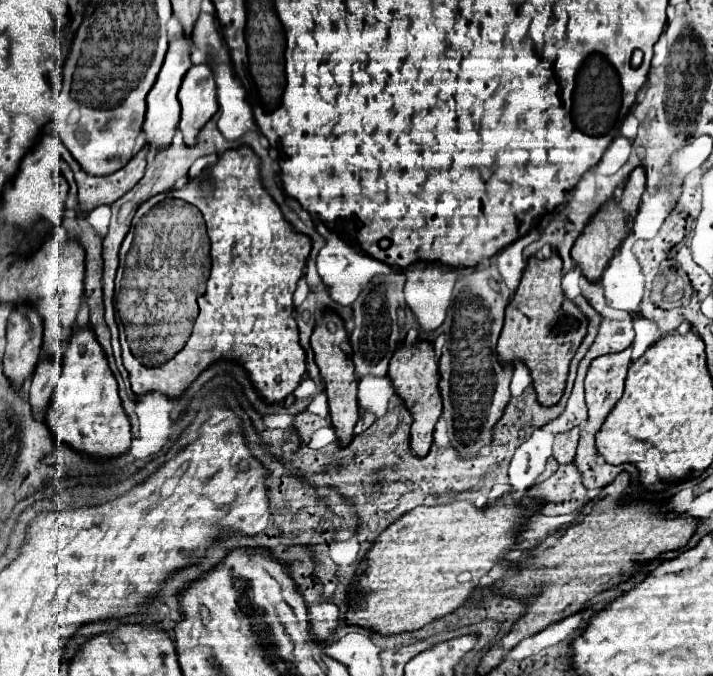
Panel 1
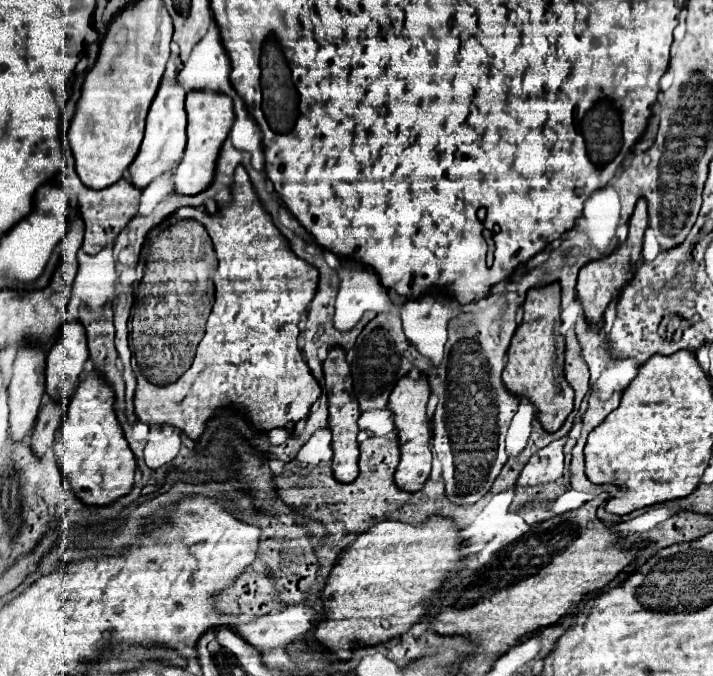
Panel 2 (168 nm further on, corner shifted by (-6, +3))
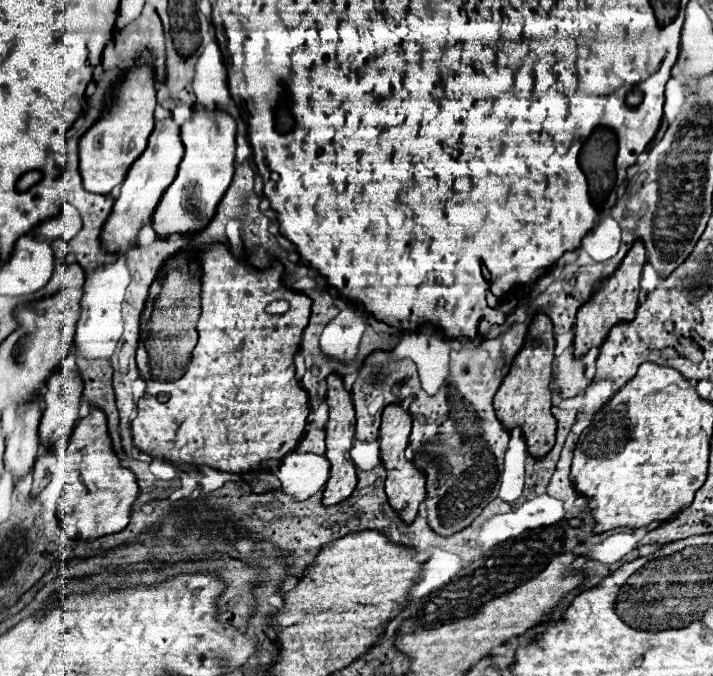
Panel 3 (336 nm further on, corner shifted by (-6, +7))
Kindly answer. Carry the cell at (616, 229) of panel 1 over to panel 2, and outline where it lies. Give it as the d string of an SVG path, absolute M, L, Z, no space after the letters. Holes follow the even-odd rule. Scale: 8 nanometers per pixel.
M640 198L636 202L634 214L632 214L632 218L628 222L628 238L626 238L626 242L618 244L618 248L612 254L608 254L608 256L604 256L600 260L592 260L592 262L588 262L586 266L580 268L576 292L578 292L578 298L582 302L584 314L586 314L588 322L592 322L592 324L598 324L602 320L604 308L610 304L612 296L616 296L620 292L620 288L628 282L628 276L632 276L632 268L636 268L636 264L640 262L642 236L644 236L644 230L648 226L648 212L646 212L646 208L648 208L646 198Z

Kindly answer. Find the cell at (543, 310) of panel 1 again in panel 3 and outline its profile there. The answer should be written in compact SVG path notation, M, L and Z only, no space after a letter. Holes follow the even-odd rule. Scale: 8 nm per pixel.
M536 316L526 344L512 362L512 368L508 376L504 378L500 390L494 396L494 410L496 418L502 422L504 430L512 432L514 428L520 428L526 440L528 454L532 458L544 458L552 446L554 446L554 434L556 434L556 418L552 416L552 362L554 362L554 332L552 322L548 322L548 316Z

